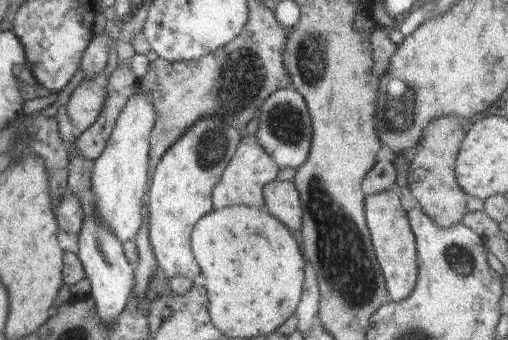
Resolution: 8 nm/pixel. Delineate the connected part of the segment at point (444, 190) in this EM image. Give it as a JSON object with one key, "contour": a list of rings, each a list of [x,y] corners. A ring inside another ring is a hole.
{"contour":[[[440,116],[422,132],[422,137],[411,153],[407,184],[418,206],[438,228],[450,228],[459,224],[467,213],[467,195],[456,180],[456,159],[467,126],[454,116]]]}

